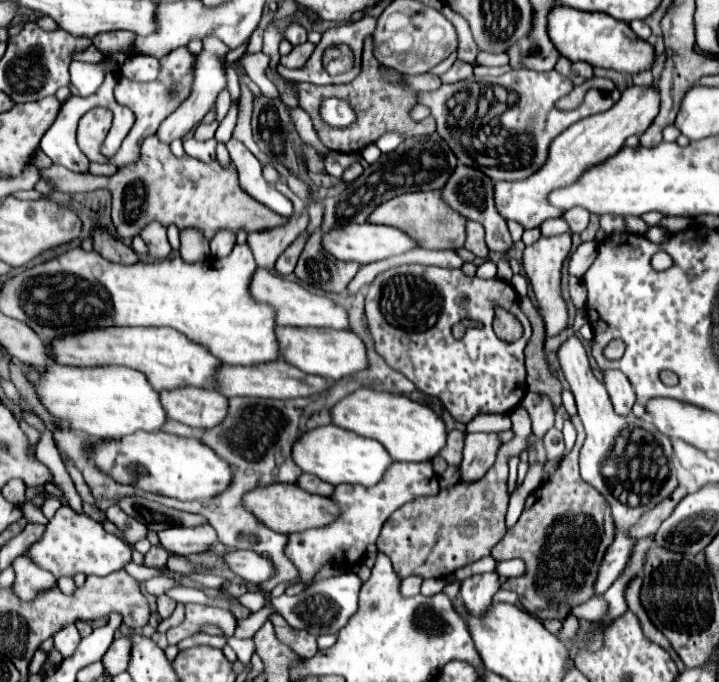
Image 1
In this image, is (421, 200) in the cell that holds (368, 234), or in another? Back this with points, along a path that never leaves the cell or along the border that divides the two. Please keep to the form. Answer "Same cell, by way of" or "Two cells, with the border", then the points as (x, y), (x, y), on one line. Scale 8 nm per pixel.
Two cells, with the border (367, 222), (397, 227), (398, 229), (401, 229), (402, 231), (404, 231), (404, 233), (408, 234), (408, 237), (411, 237), (416, 242), (417, 249)

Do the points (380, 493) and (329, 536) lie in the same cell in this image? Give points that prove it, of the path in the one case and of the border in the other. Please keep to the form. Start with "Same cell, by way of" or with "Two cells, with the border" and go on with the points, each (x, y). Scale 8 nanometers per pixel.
Same cell, by way of (356, 519)

